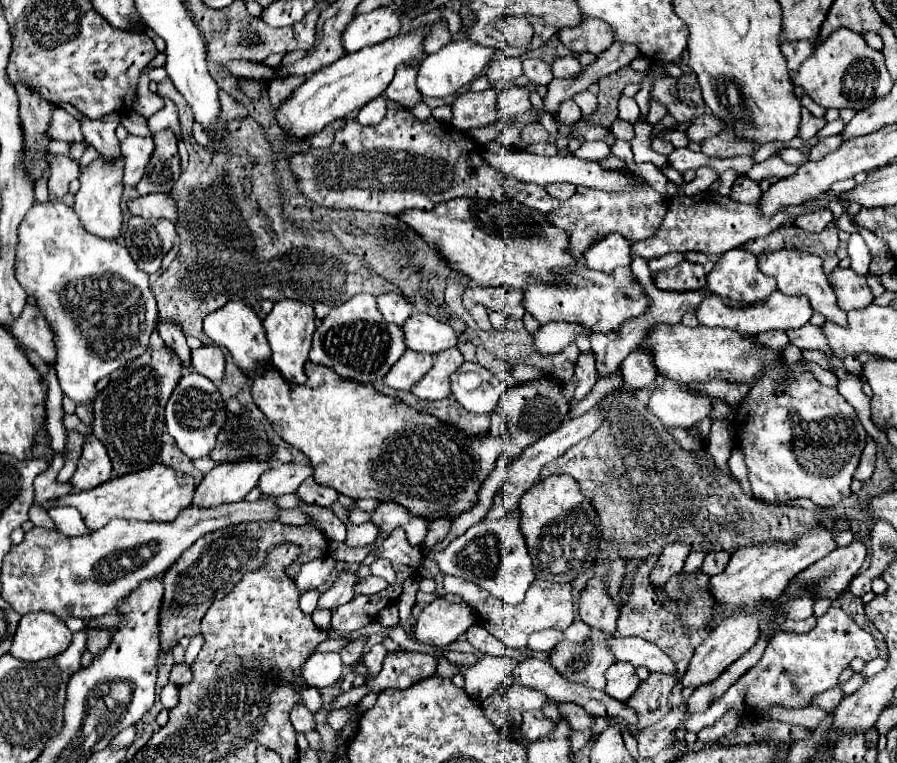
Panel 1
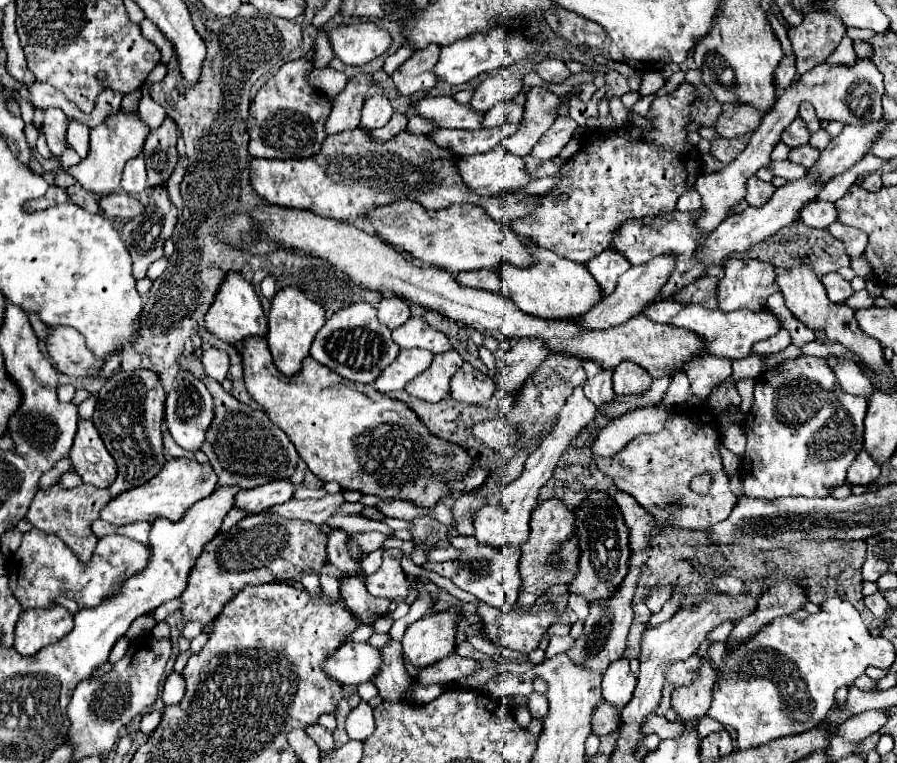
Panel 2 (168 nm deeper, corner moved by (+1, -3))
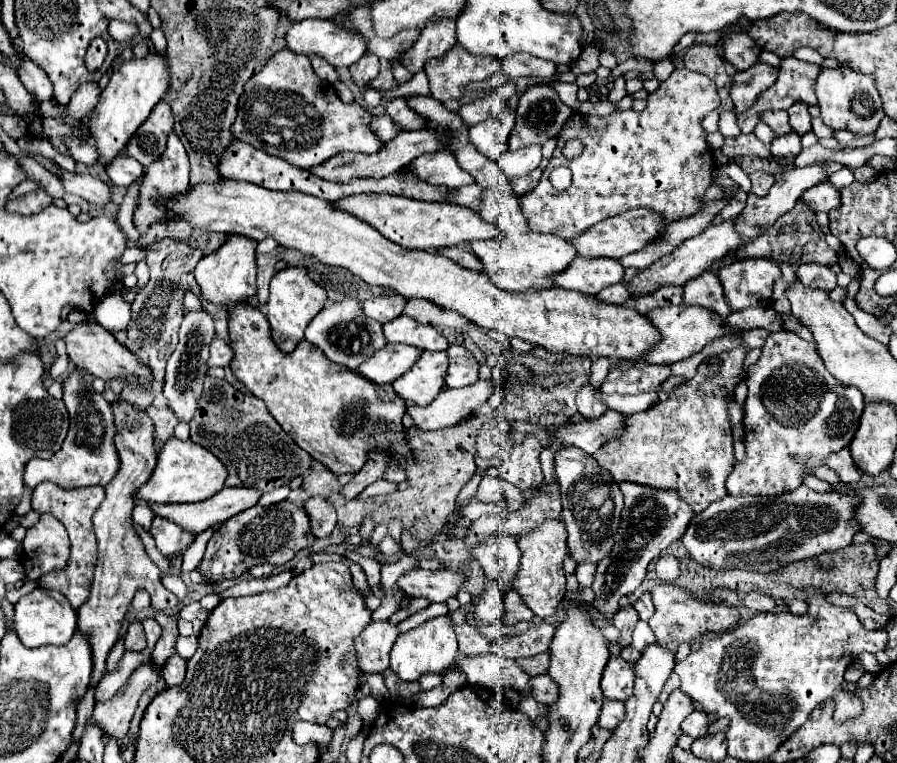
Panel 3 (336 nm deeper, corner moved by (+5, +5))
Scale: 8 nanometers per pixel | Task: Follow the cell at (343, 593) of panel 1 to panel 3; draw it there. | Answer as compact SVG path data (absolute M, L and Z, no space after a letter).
M310 497L304 503L304 507L306 507L306 513L310 517L312 533L318 539L330 537L330 533L336 527L336 511L334 511L334 507L326 499L322 499L322 497L320 499L318 497Z

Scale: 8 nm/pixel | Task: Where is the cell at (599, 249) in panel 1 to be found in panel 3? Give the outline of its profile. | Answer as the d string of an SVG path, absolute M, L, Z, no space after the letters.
M574 259L566 271L554 277L554 285L598 295L604 287L622 281L624 267L614 259Z

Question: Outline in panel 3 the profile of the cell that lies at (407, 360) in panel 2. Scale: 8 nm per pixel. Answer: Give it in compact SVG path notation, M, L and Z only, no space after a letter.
M388 343L384 349L374 353L366 363L362 363L358 373L376 385L394 383L408 371L408 367L412 367L418 361L420 355L420 347Z

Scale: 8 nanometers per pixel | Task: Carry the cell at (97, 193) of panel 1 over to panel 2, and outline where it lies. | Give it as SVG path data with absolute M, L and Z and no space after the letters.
M122 107L106 117L106 123L100 123L98 127L90 129L90 151L84 161L80 161L76 167L68 169L68 173L94 197L108 195L112 191L120 189L120 179L122 179L122 169L128 159L134 159L142 153L146 135L148 135L148 125L138 117L136 111L124 111Z

